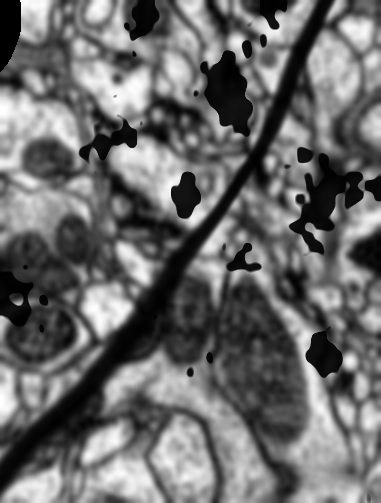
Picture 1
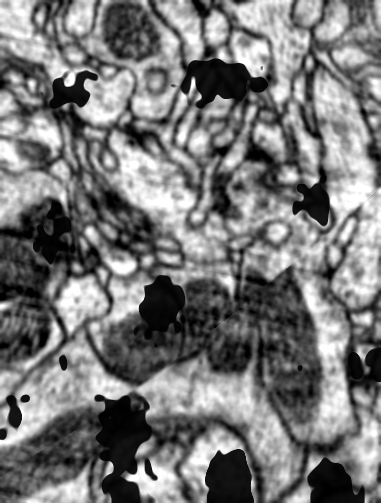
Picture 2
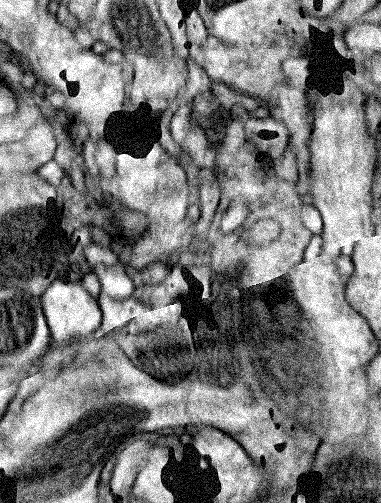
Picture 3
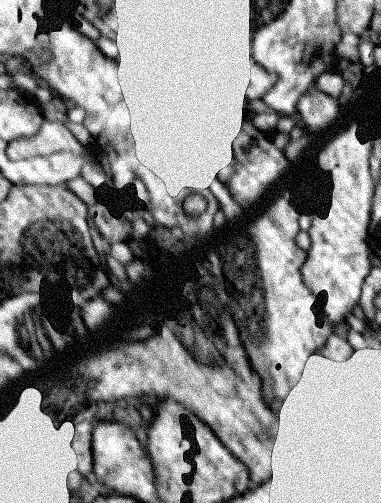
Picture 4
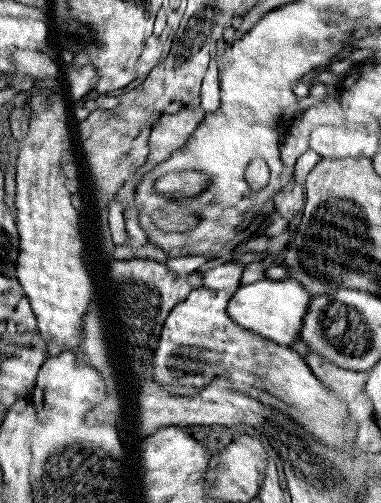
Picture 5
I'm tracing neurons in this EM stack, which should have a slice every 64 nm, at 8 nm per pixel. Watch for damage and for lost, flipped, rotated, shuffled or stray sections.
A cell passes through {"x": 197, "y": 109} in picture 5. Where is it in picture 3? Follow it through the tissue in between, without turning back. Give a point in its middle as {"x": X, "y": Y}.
{"x": 181, "y": 125}

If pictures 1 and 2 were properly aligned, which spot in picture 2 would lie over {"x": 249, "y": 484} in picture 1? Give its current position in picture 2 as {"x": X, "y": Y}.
{"x": 280, "y": 491}

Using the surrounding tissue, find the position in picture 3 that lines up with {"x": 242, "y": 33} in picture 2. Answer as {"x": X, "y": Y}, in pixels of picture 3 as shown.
{"x": 220, "y": 39}

